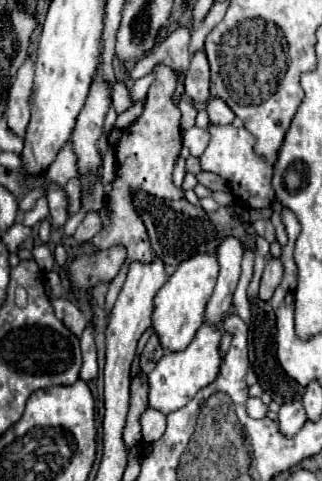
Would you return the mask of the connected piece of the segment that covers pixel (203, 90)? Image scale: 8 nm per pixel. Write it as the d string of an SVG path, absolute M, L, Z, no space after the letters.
M203 51L195 53L191 59L191 67L185 77L185 95L193 99L193 103L205 103L209 95L209 63Z

